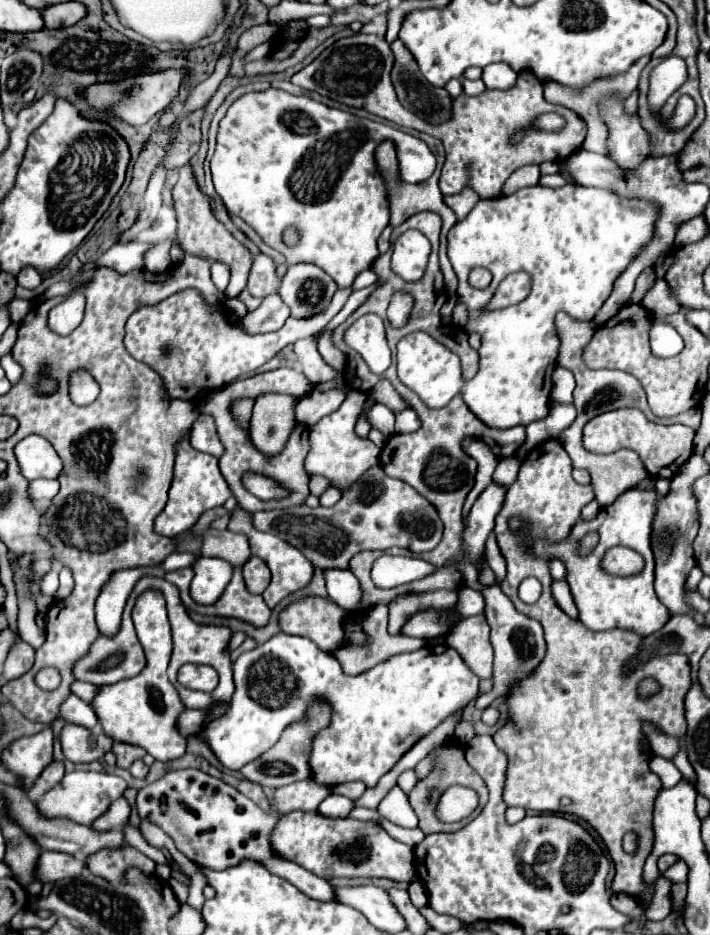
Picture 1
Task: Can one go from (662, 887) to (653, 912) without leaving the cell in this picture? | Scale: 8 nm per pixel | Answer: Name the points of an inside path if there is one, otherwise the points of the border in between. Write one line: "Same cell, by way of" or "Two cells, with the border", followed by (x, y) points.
Same cell, by way of (658, 900)

